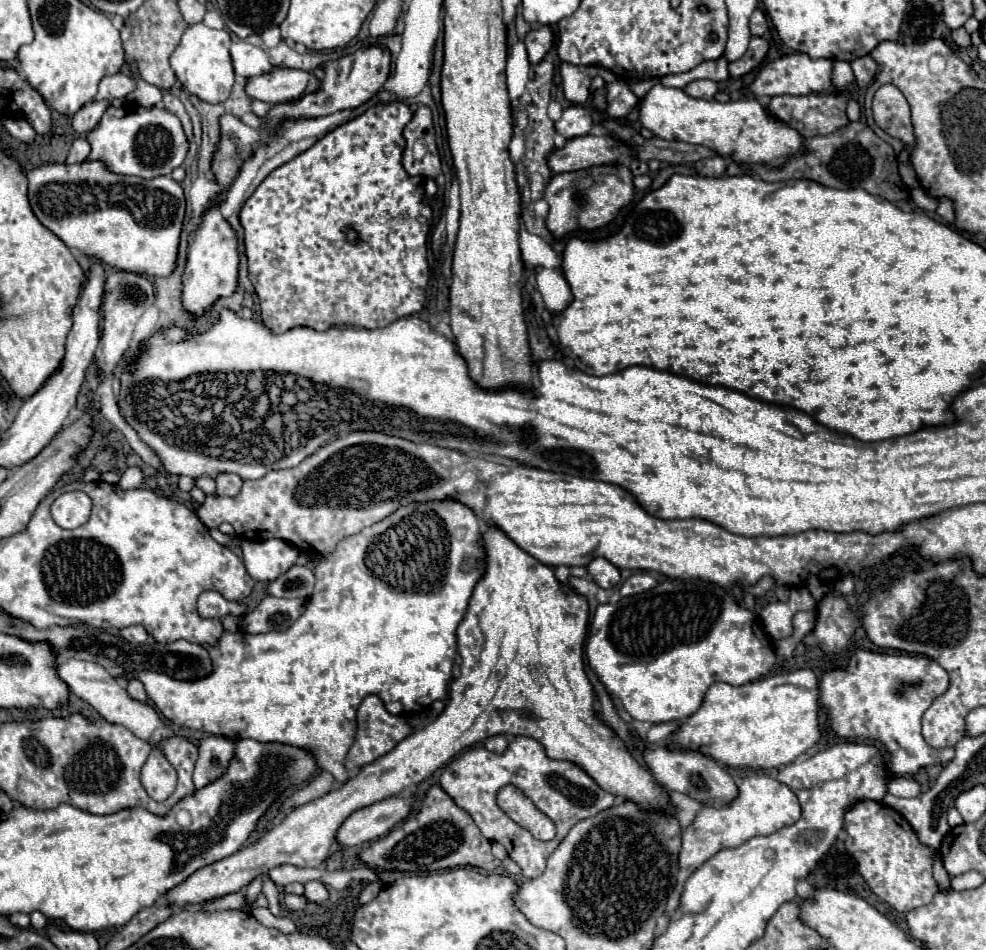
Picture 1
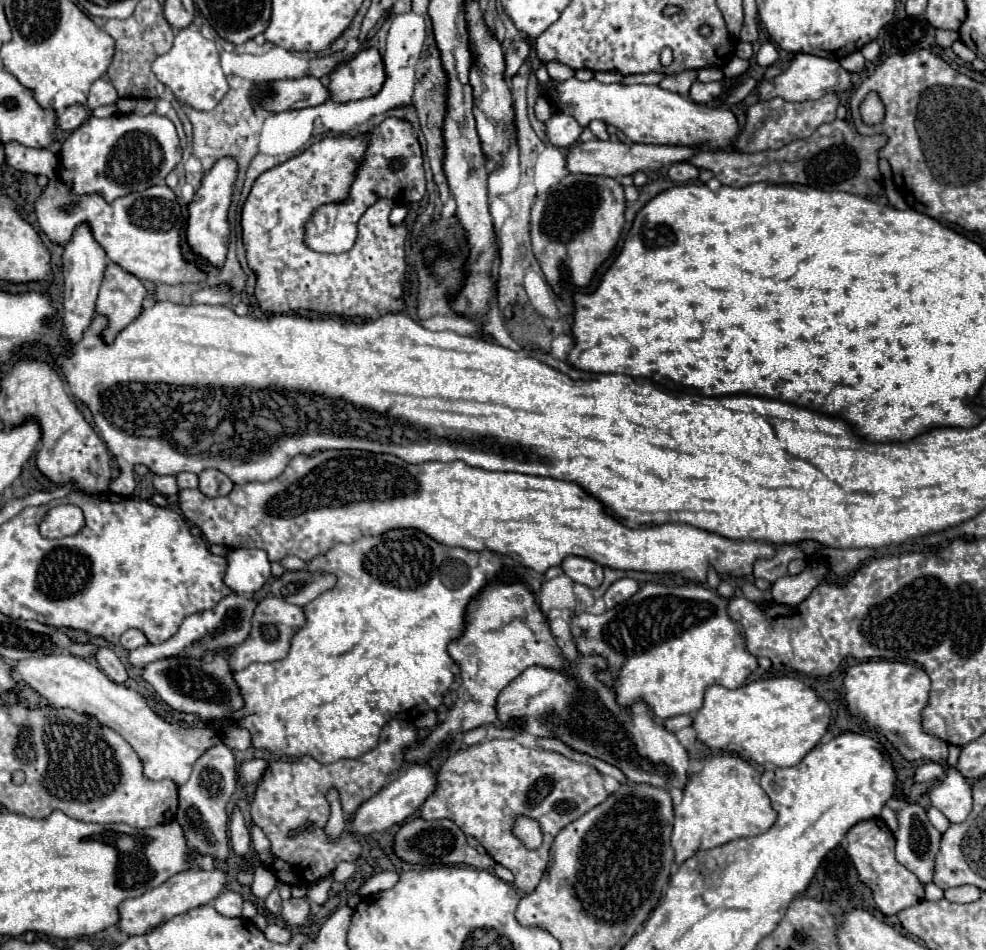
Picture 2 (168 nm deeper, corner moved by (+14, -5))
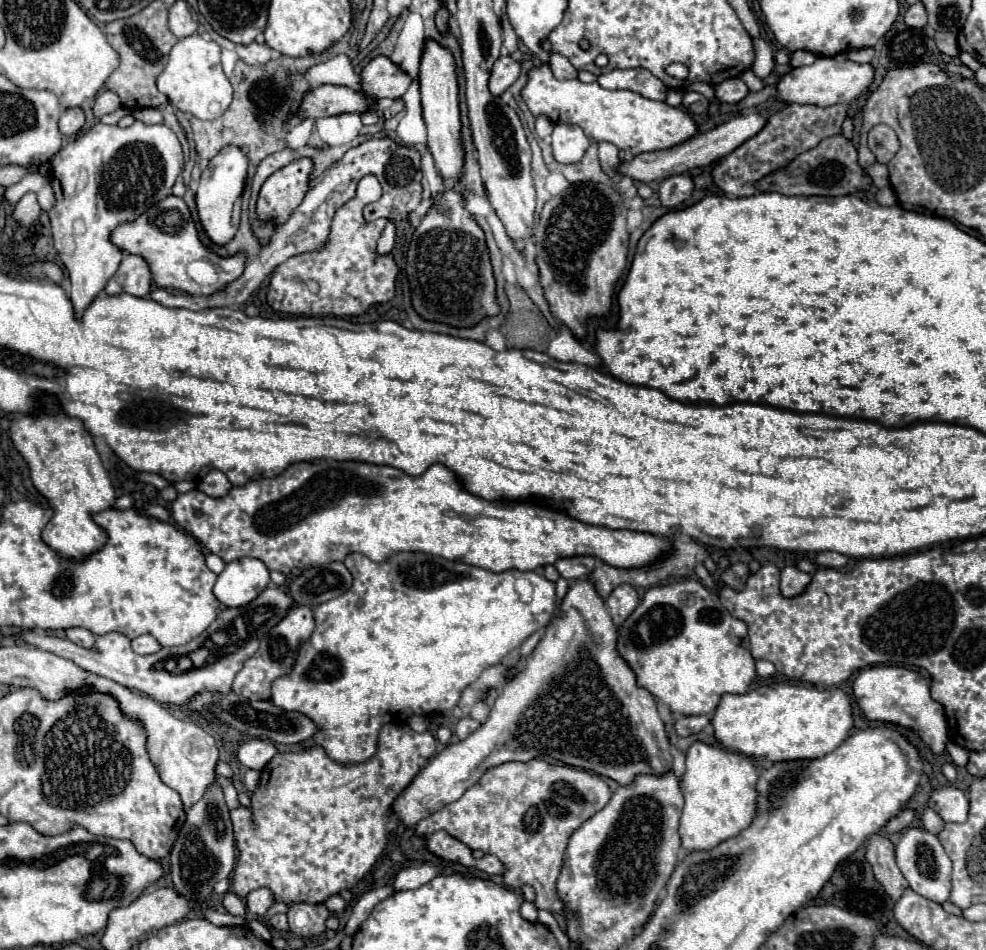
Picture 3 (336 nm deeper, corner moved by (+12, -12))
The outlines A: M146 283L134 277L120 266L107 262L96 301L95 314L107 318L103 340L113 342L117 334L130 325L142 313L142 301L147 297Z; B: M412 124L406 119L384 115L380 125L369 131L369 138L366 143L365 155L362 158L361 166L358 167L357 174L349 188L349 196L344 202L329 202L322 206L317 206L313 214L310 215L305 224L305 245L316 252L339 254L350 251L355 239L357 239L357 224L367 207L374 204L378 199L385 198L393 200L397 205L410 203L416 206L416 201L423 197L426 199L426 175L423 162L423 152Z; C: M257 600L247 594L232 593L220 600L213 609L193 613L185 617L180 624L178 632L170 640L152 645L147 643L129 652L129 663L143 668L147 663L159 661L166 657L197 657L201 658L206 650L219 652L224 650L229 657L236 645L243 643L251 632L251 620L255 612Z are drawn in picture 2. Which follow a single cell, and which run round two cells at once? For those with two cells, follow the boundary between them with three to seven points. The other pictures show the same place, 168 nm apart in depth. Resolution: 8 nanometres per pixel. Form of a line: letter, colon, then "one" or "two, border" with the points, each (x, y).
A: one
B: one
C: one

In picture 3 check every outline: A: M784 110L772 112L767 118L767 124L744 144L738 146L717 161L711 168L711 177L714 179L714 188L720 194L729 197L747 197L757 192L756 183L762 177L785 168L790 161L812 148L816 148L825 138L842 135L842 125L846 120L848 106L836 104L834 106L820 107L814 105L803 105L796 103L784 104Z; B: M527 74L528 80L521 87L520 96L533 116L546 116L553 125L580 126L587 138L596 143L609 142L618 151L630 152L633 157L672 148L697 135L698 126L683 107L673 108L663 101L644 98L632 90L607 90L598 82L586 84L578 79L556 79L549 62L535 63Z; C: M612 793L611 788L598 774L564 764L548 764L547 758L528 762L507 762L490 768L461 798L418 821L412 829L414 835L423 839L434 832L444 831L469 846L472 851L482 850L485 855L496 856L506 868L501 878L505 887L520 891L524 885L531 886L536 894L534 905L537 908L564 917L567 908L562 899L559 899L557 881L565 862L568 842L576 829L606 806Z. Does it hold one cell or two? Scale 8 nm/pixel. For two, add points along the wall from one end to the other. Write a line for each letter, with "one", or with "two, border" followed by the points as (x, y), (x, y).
A: one
B: one
C: one

